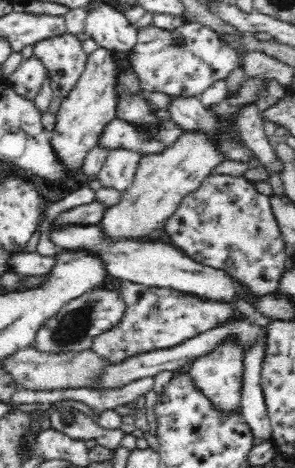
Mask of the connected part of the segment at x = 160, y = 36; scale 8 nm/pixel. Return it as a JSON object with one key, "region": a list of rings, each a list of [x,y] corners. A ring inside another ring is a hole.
{"region":[[[191,21],[173,32],[158,28],[153,23],[141,26],[137,29],[135,44],[126,55],[129,72],[136,76],[137,86],[145,94],[160,92],[172,98],[199,96],[215,83],[226,81],[241,66],[239,53],[219,36],[209,26]],[[176,38],[185,44],[176,45]]]}

